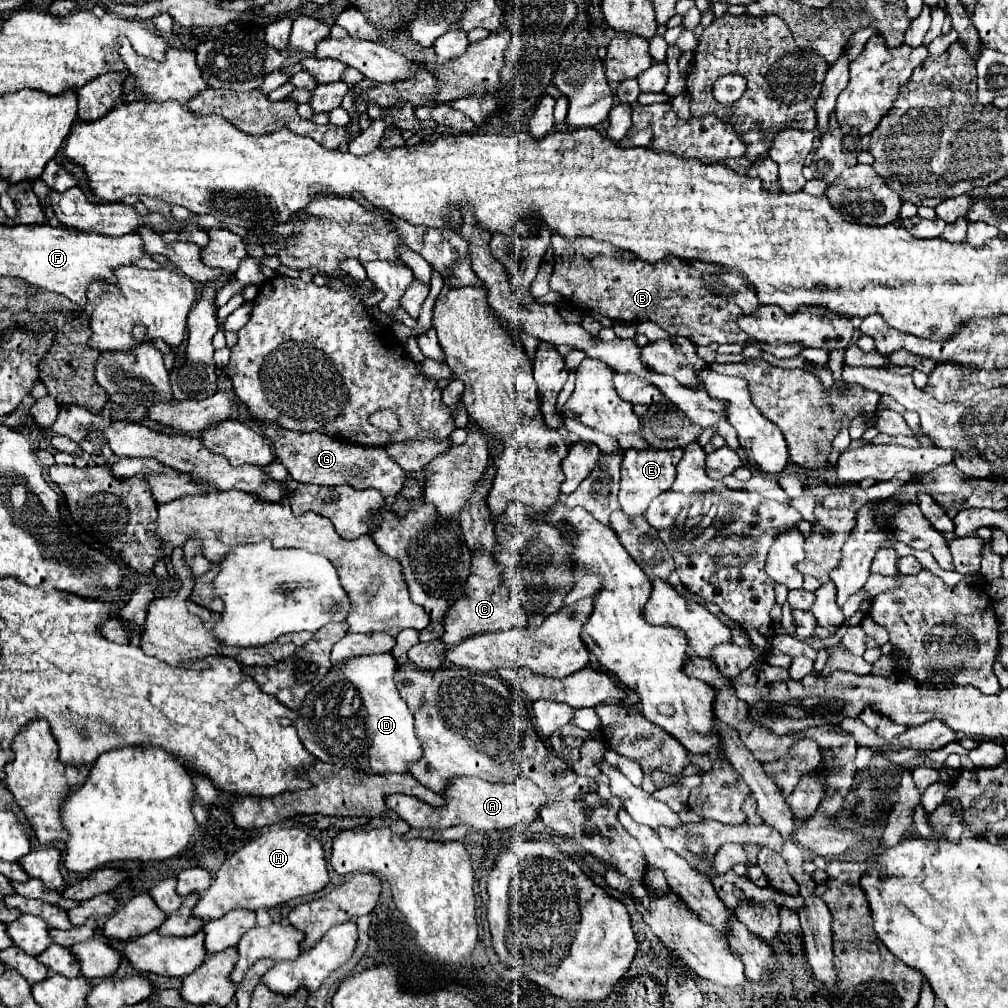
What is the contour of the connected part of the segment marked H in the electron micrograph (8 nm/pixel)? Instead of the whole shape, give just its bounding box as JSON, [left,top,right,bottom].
[192,827,328,919]

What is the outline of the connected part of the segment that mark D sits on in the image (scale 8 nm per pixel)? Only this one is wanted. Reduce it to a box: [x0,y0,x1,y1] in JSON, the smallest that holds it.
[294,653,422,773]

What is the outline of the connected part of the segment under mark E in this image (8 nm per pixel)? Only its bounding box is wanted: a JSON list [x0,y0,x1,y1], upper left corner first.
[620,449,682,515]

